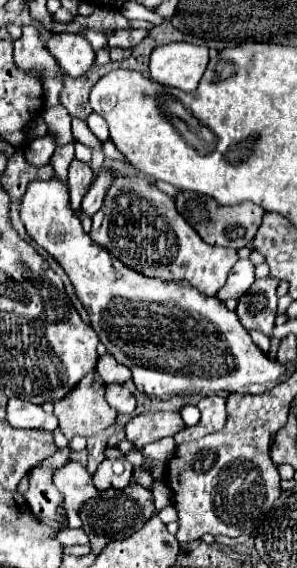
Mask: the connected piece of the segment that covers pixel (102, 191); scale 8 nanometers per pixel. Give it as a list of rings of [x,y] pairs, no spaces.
[[[103,171],[103,173],[97,177],[97,181],[93,183],[93,187],[89,189],[89,193],[87,193],[87,195],[83,197],[83,201],[81,201],[81,211],[83,211],[85,215],[93,217],[93,215],[101,209],[103,199],[105,199],[107,189],[109,189],[111,183],[113,183],[113,173],[111,173],[111,171]]]

